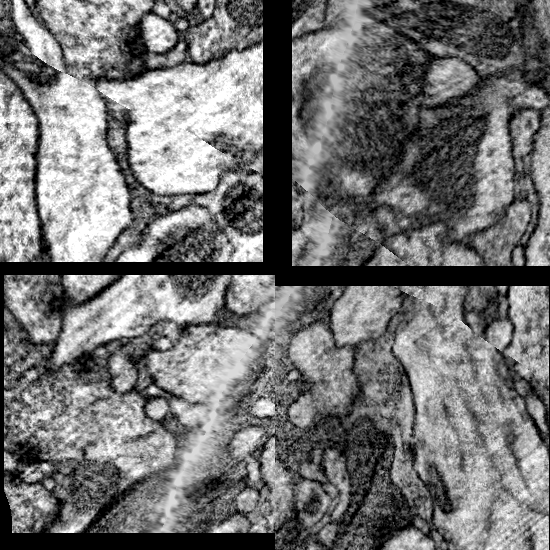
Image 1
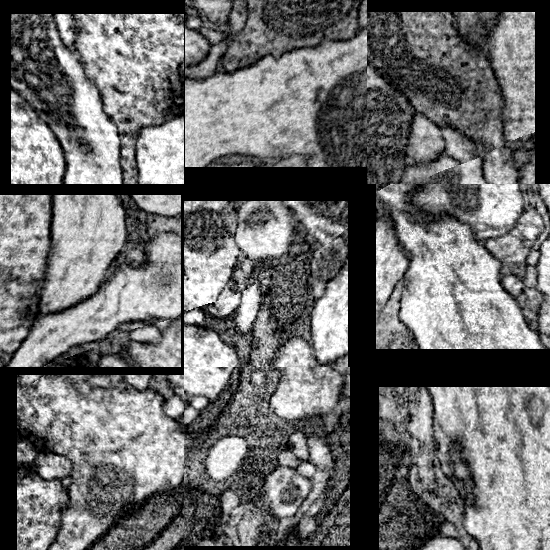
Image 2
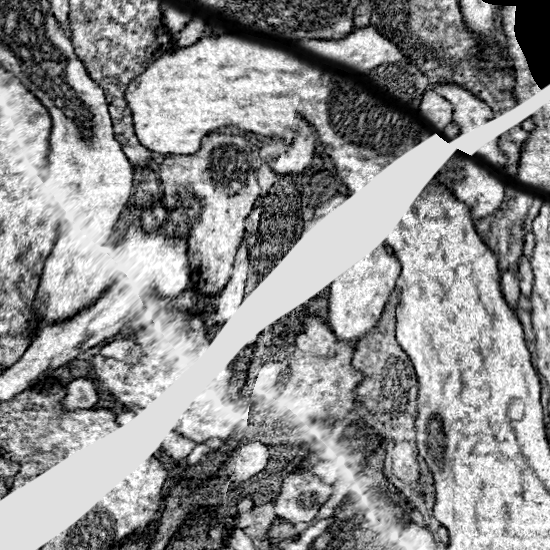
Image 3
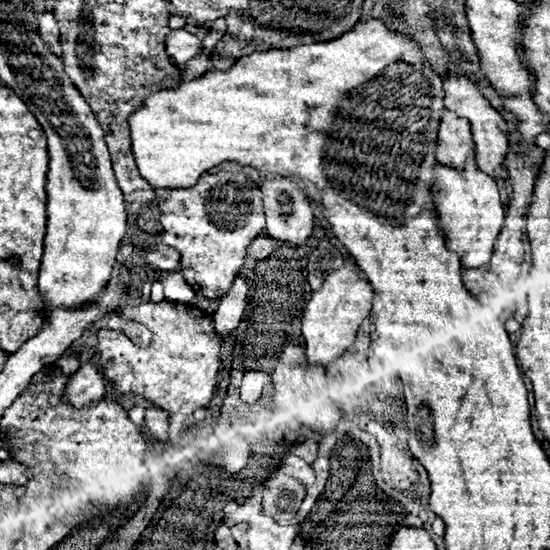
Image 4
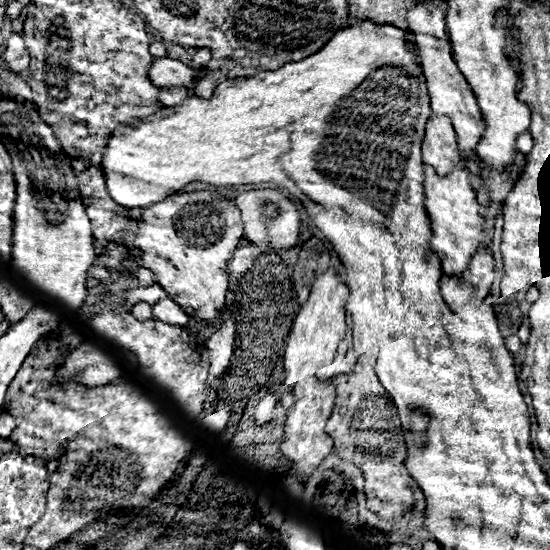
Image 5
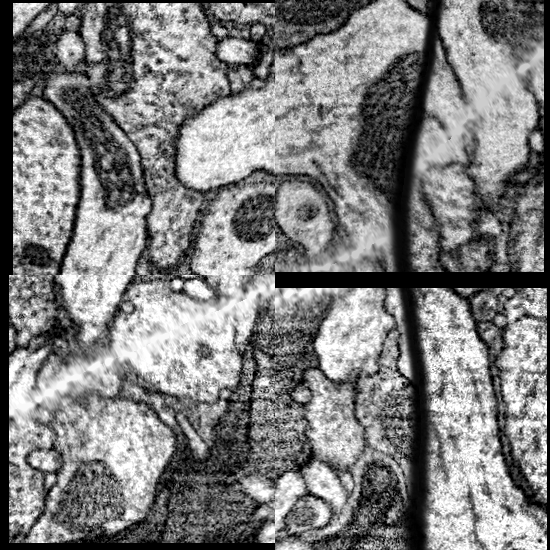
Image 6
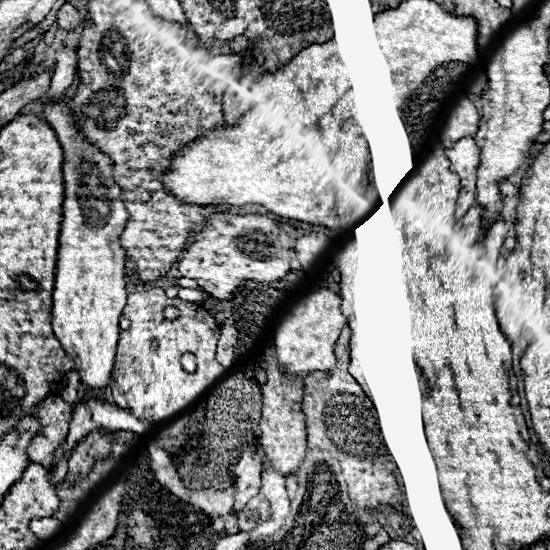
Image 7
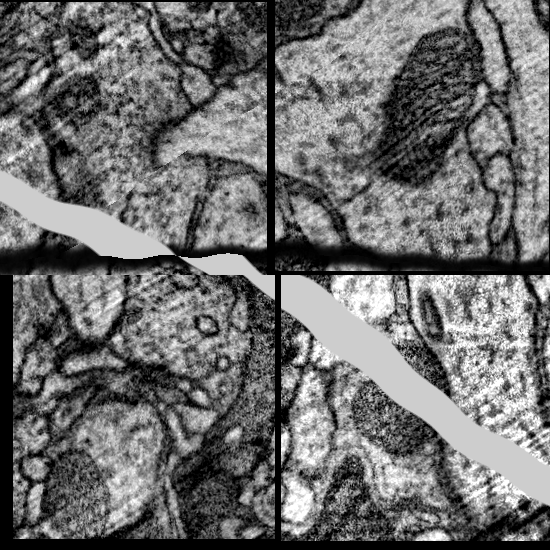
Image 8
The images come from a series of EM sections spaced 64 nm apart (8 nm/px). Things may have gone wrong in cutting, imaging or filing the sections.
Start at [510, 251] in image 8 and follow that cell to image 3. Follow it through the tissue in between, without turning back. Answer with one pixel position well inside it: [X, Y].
[505, 233]

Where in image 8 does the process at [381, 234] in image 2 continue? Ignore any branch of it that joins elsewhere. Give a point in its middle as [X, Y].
[361, 280]

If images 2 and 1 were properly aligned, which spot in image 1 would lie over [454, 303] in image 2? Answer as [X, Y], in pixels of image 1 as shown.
[448, 355]

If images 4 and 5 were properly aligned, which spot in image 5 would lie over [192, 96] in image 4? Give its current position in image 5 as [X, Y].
[167, 120]

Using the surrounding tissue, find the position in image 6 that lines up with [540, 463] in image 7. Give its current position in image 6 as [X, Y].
[507, 473]

